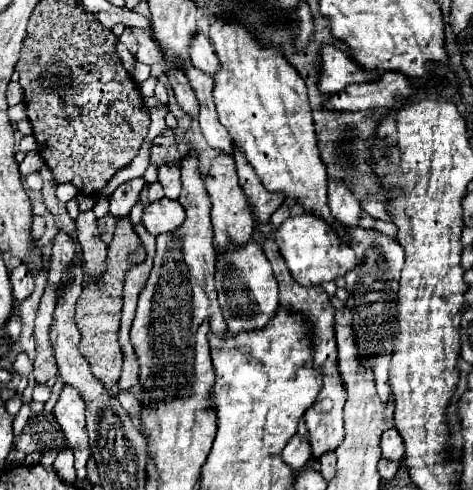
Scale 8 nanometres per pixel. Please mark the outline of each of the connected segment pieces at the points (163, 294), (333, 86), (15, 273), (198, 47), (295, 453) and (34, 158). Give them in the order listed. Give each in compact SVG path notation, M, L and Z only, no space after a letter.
M194 151L182 159L180 167L182 193L178 201L186 209L186 219L176 231L156 237L158 247L154 267L138 297L136 317L130 329L130 341L140 363L138 387L156 405L166 397L178 397L180 391L190 389L194 383L194 333L198 327L208 319L214 335L222 337L226 333L226 321L214 287L216 255L212 245L210 199L206 195Z
M326 45L322 47L322 75L320 75L320 91L322 93L338 93L346 85L364 83L374 77L376 71L362 69L346 51Z
M20 263L18 267L14 267L10 271L10 281L12 281L12 289L14 289L14 299L22 301L26 297L30 297L30 293L34 291L34 281L32 281L32 273L30 269Z
M198 33L192 39L190 59L192 59L196 69L200 69L202 73L206 73L210 77L214 77L214 73L218 73L218 69L222 67L222 65L218 65L218 55L214 53L214 47L210 45L210 39L204 37L202 33Z
M296 433L282 449L282 461L286 461L286 465L290 465L294 471L300 471L308 463L308 459L310 459L310 443Z
M30 151L30 153L26 153L24 161L20 163L20 175L28 175L32 171L38 171L42 165L44 165L44 161L38 155L38 151Z

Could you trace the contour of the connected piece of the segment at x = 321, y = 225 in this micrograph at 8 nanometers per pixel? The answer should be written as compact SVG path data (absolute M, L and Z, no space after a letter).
M294 215L288 217L276 231L276 245L280 249L282 259L286 261L292 277L304 285L304 287L312 287L312 285L320 285L324 281L334 281L338 277L342 277L346 271L350 271L356 265L356 255L354 251L344 243L342 239L344 235L336 233L336 229L318 219L316 215Z

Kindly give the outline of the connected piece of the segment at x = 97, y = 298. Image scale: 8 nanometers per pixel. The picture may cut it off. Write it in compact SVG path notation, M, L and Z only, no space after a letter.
M124 217L118 221L116 233L112 243L108 245L110 251L110 263L106 269L106 275L100 281L86 279L82 283L82 295L76 303L76 315L74 321L80 329L82 341L80 341L80 353L90 363L92 373L96 379L100 379L106 387L116 383L120 379L122 369L122 351L118 343L118 327L120 327L120 311L122 311L122 293L124 293L124 275L130 269L130 255L142 245L140 237L134 233L130 219Z

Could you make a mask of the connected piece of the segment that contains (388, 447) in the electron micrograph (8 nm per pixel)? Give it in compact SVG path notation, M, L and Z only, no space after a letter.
M390 427L382 433L382 457L390 459L390 461L402 461L404 457L404 441L400 437L400 433L396 431L396 427Z

